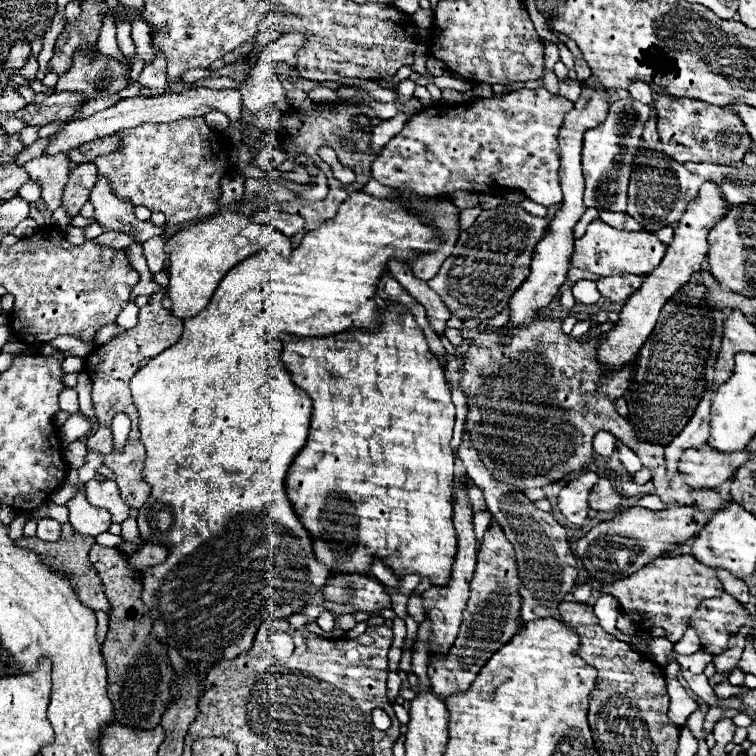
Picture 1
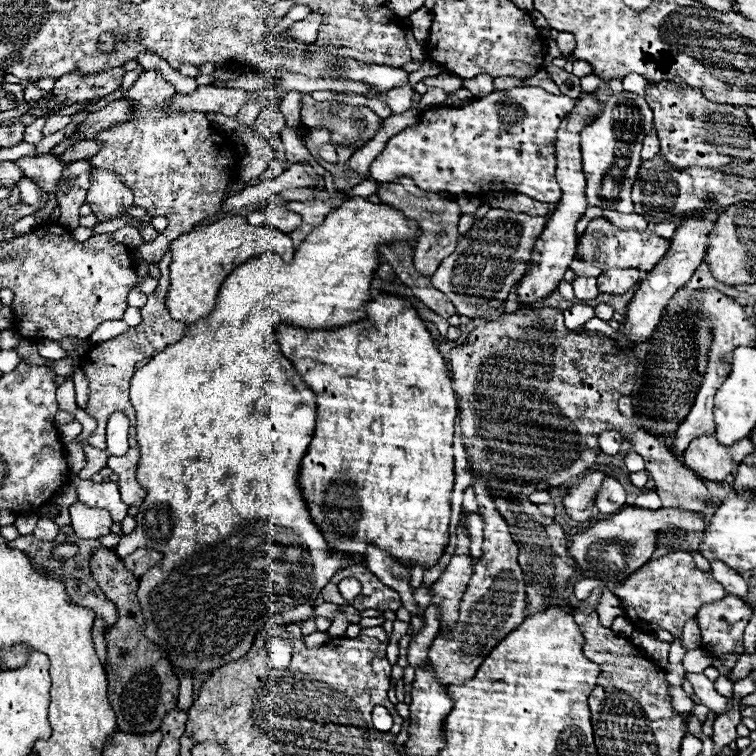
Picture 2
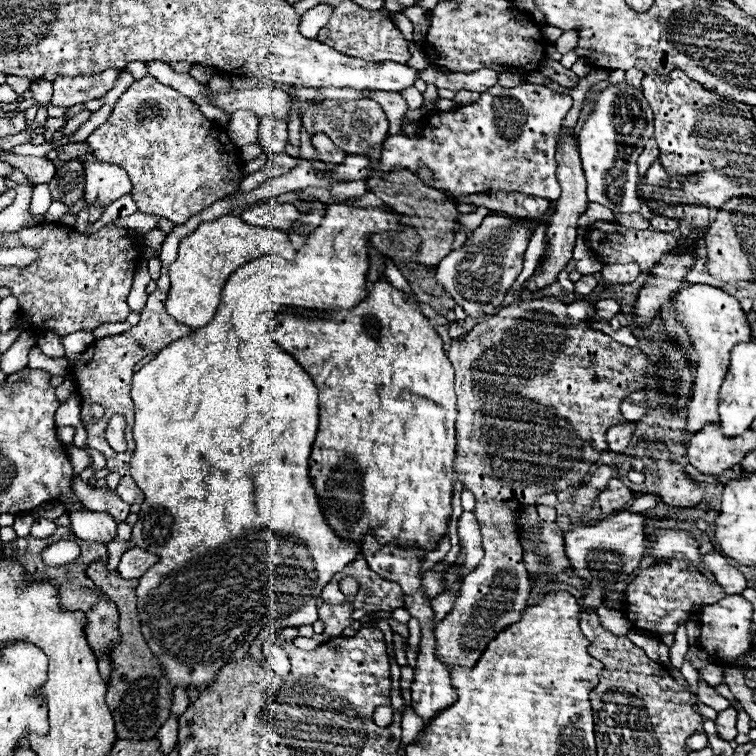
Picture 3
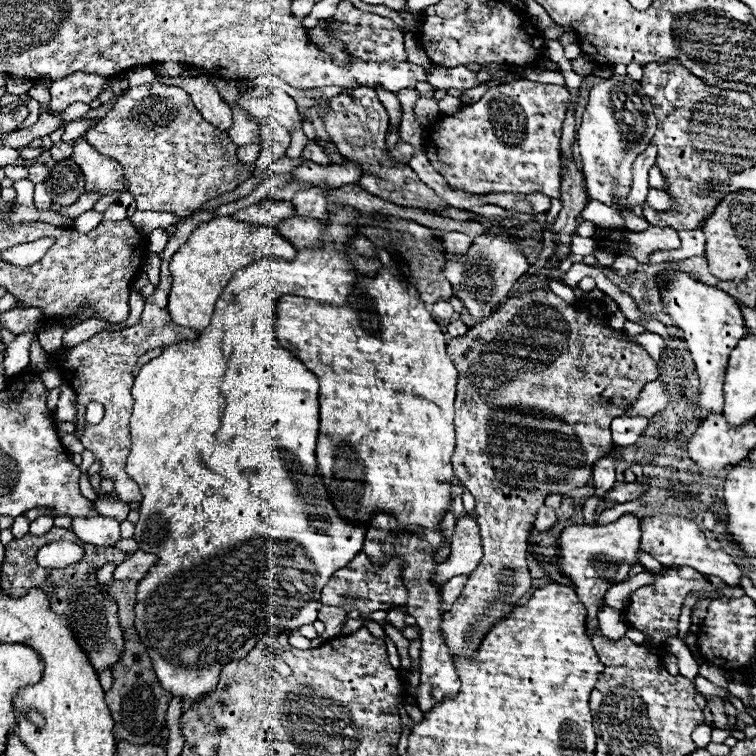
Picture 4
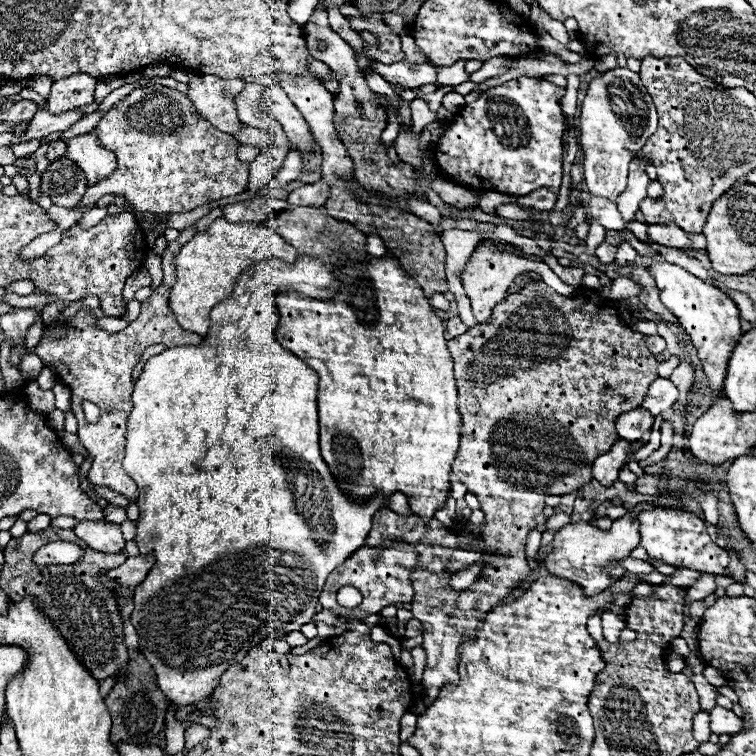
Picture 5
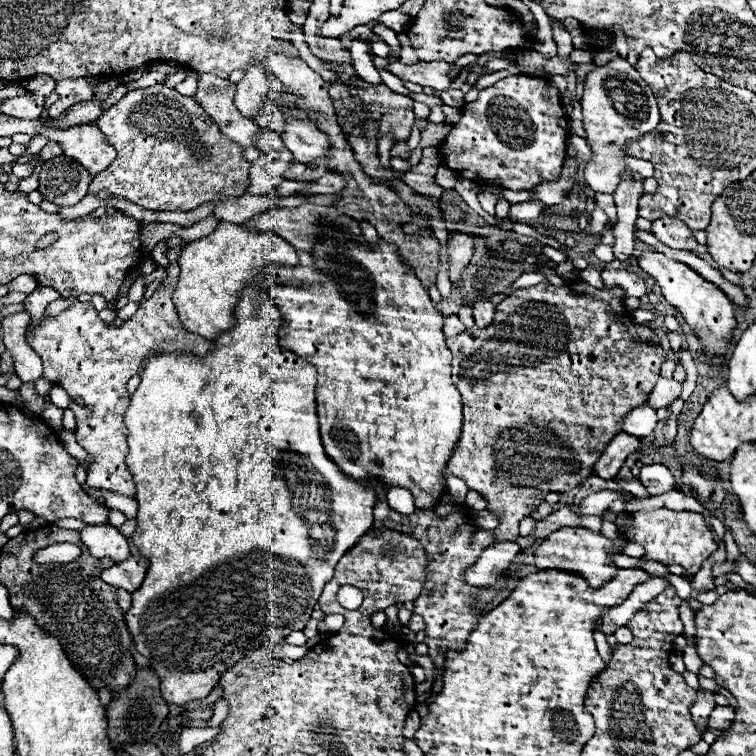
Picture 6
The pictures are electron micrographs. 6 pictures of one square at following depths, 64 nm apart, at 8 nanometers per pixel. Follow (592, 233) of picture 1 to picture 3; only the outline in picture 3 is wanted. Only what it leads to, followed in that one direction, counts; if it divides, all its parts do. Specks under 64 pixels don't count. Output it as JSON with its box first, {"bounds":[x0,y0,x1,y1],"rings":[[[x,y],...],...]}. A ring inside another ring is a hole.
{"bounds":[584,222,676,270],"rings":[[[594,222],[588,226],[588,234],[584,236],[586,244],[590,248],[590,252],[604,264],[628,264],[628,262],[636,262],[642,270],[650,270],[666,252],[670,252],[676,246],[676,236],[672,234],[664,234],[664,232],[656,232],[652,228],[648,230],[630,230],[630,228],[622,228],[618,224],[612,222]]]}

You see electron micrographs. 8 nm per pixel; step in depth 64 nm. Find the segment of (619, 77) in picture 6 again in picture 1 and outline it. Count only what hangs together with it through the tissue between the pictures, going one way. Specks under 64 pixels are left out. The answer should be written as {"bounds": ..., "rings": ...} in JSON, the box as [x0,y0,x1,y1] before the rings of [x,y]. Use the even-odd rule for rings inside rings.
{"bounds":[582,98,650,212],"rings":[[[622,98],[610,104],[608,118],[598,128],[592,128],[584,134],[582,168],[586,178],[586,190],[584,190],[586,208],[626,212],[626,202],[628,202],[626,190],[632,172],[632,158],[636,152],[636,144],[640,142],[648,114],[650,114],[650,106],[640,104],[632,98]]]}

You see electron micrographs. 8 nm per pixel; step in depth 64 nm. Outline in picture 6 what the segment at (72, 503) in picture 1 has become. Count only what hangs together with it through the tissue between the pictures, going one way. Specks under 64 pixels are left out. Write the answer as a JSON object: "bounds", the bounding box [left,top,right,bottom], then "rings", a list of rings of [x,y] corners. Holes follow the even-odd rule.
{"bounds":[80,524,130,562],"rings":[[[88,524],[86,528],[80,530],[80,538],[88,546],[92,556],[96,556],[96,558],[114,558],[116,562],[122,562],[130,556],[128,540],[120,534],[120,530],[116,526]]]}

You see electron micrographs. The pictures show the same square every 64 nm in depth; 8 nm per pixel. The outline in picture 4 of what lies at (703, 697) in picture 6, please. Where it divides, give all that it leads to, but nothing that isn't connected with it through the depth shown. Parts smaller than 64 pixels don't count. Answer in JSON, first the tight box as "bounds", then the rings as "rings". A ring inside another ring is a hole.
{"bounds":[692,722,712,748],"rings":[[[704,722],[700,724],[700,728],[698,728],[698,730],[694,730],[694,732],[692,732],[692,740],[694,740],[696,748],[706,748],[706,744],[711,741],[711,732],[712,728],[710,728],[710,726],[706,726]]]}

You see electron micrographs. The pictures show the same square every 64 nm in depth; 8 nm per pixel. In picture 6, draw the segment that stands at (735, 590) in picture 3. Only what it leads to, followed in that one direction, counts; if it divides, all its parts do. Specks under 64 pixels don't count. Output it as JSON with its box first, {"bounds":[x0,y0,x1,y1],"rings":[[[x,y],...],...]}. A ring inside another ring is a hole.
{"bounds":[628,508,718,570],"rings":[[[666,508],[650,510],[650,512],[636,512],[632,514],[632,528],[628,530],[628,538],[642,544],[646,554],[642,560],[656,560],[662,564],[680,564],[686,570],[700,570],[702,564],[718,550],[714,542],[712,530],[706,526],[702,514],[696,512],[674,512]]]}

